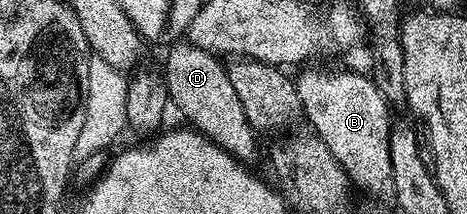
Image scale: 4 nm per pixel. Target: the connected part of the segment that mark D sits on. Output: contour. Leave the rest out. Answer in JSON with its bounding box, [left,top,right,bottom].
[164,41,259,161]

